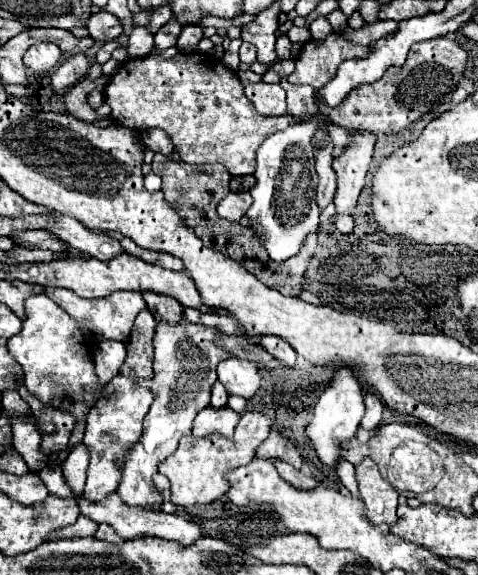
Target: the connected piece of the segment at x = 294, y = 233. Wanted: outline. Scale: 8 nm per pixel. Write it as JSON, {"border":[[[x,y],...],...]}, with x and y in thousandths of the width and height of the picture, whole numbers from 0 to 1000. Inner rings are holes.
{"border":[[[661,209],[615,212],[598,226],[569,233],[548,247],[536,264],[536,323],[523,327],[527,358],[515,376],[527,400],[552,424],[573,456],[594,456],[619,445],[636,417],[665,400],[669,362],[661,355],[661,296],[657,296],[657,250],[653,237],[665,223]]]}

